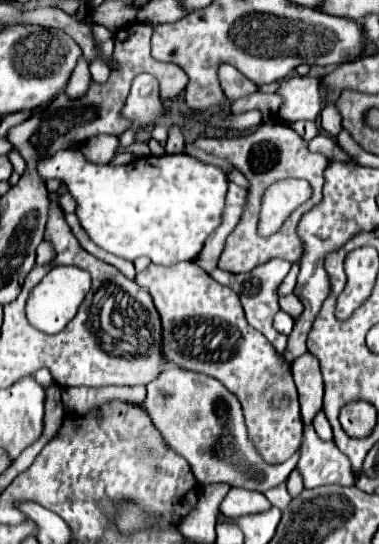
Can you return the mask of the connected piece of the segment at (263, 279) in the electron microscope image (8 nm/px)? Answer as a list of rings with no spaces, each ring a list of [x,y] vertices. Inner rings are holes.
[[[272,259],[272,261],[268,261],[268,263],[260,265],[260,267],[256,267],[254,271],[242,273],[242,275],[234,275],[234,273],[220,271],[220,269],[216,269],[216,271],[210,273],[218,283],[228,285],[230,289],[234,289],[234,291],[238,293],[238,297],[240,297],[240,301],[242,301],[242,305],[244,305],[248,323],[250,323],[254,329],[258,329],[258,331],[276,347],[278,353],[282,353],[284,349],[286,349],[287,336],[278,333],[278,331],[272,327],[272,317],[274,317],[276,311],[280,309],[280,307],[278,307],[278,287],[280,287],[280,283],[284,281],[284,277],[288,275],[288,271],[290,271],[290,263],[288,263],[288,261],[284,261],[284,259]]]

